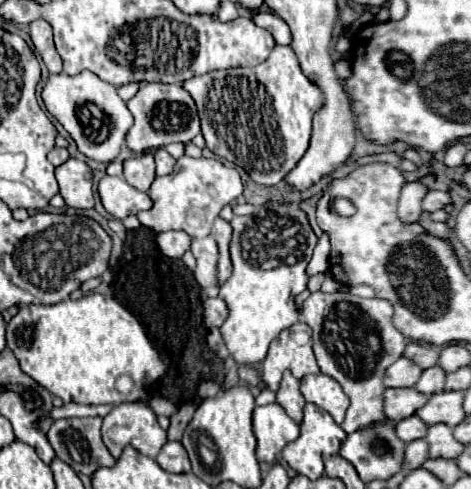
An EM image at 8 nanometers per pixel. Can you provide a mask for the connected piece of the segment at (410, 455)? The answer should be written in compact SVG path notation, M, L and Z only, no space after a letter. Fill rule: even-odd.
M415 440L405 446L405 460L403 460L403 472L411 472L421 468L421 464L429 458L429 446L425 440Z

